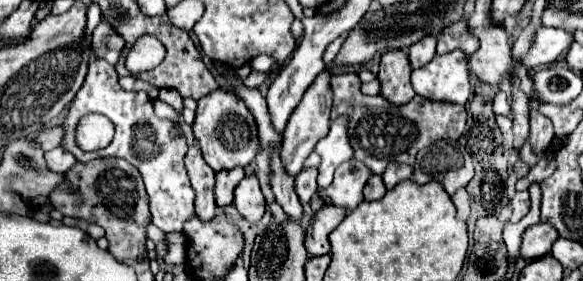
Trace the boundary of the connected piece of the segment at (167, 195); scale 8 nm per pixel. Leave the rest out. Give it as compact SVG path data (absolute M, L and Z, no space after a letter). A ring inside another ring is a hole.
M93 59L89 63L89 73L85 77L85 83L79 89L79 93L71 105L69 117L65 119L63 127L65 127L63 149L73 153L79 161L91 161L97 157L123 157L125 161L129 161L133 167L139 169L139 173L143 175L147 193L149 193L153 223L163 233L169 235L175 231L183 231L183 225L187 221L191 221L191 217L195 215L195 211L193 211L195 191L193 191L187 171L183 167L183 157L189 149L183 131L173 121L161 119L155 115L153 101L149 99L149 95L145 91L121 89L121 85L117 81L117 71L107 61ZM87 113L107 115L115 123L115 137L107 145L107 149L87 153L77 147L75 129L77 129L79 119Z

